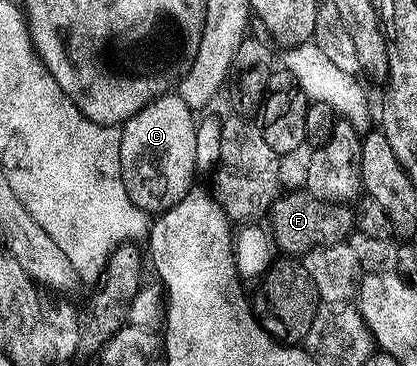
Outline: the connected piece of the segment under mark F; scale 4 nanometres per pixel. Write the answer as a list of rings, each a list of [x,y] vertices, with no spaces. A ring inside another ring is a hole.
[[[306,190],[279,195],[268,213],[268,227],[277,249],[288,256],[302,256],[319,246],[345,241],[354,230],[354,210],[351,205],[323,202]]]

